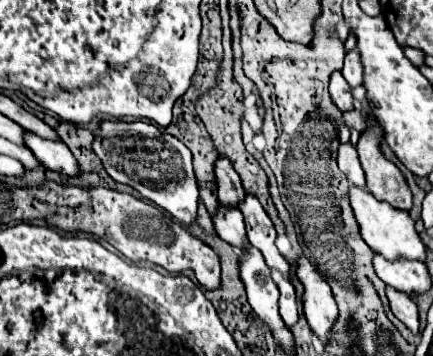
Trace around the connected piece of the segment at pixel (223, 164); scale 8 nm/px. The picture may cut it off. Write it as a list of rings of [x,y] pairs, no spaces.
[[[218,158],[216,162],[216,182],[220,204],[226,204],[228,208],[238,208],[238,204],[244,202],[246,192],[240,184],[240,176],[226,158]]]

